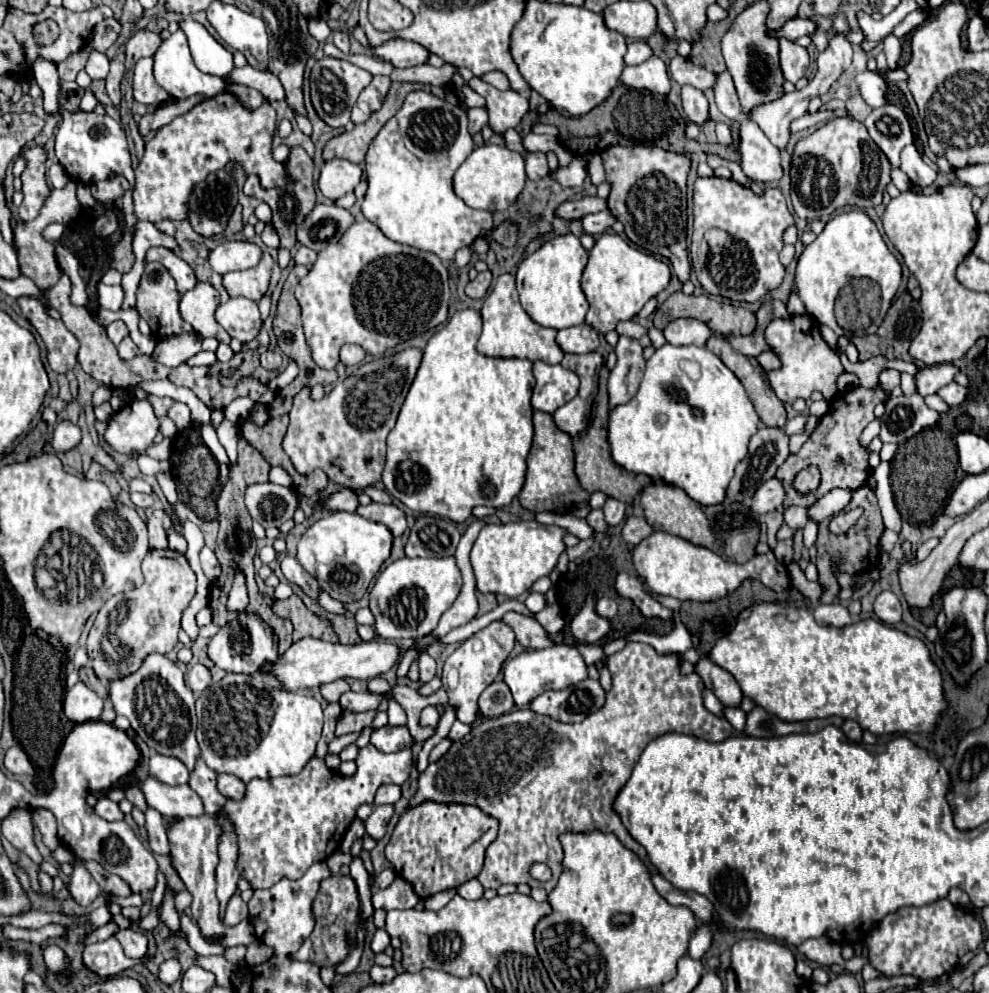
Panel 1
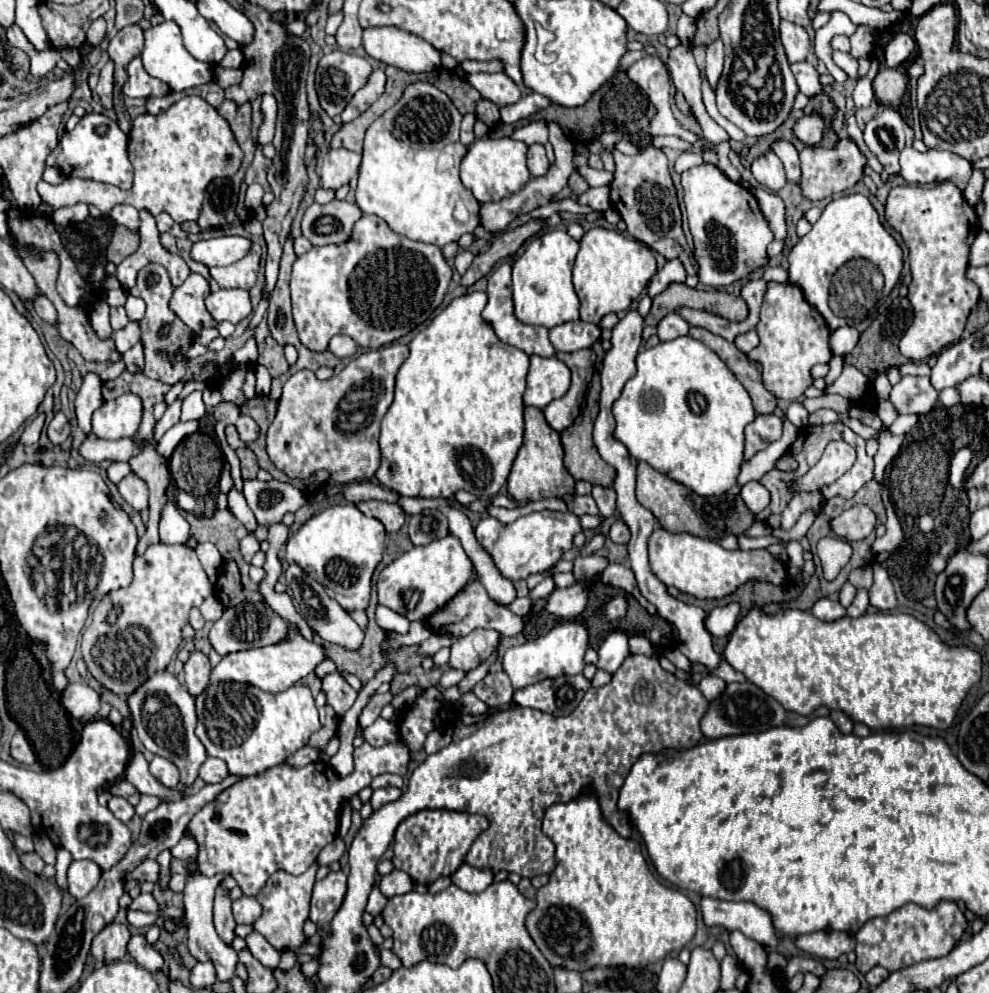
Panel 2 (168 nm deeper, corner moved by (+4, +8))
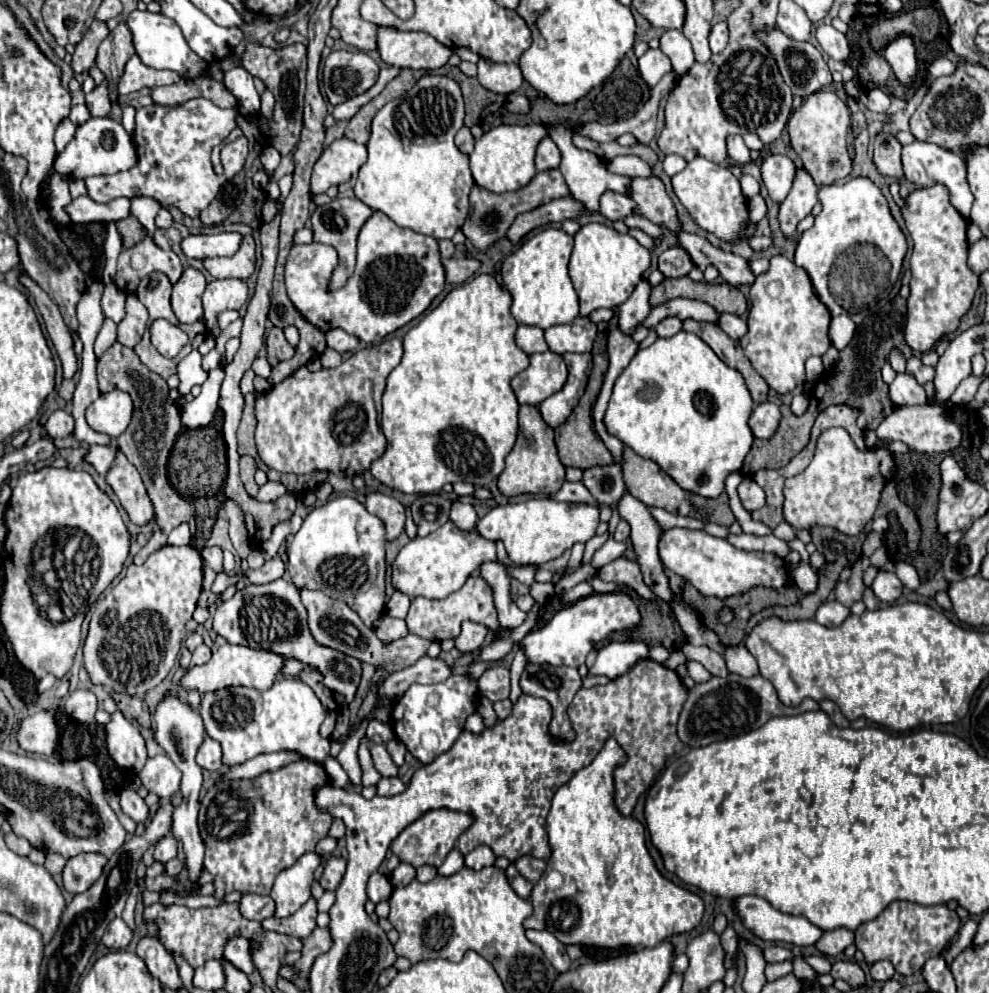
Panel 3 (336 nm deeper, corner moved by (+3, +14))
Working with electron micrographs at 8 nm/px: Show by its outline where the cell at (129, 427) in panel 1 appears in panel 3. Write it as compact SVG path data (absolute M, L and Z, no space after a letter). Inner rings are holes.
M113 390L101 394L89 408L87 408L87 424L95 432L105 432L107 436L121 436L129 426L133 414L133 400L127 392Z

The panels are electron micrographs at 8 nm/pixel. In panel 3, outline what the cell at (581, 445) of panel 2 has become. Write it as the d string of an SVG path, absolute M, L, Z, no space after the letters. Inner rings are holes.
M601 334L595 342L595 348L591 350L593 352L593 370L589 374L589 384L587 384L587 390L585 394L581 396L577 408L573 410L573 414L569 416L569 420L565 424L561 424L561 428L555 428L555 442L557 442L557 448L559 448L559 458L563 462L563 466L575 466L575 468L593 468L593 466L605 466L605 464L613 464L613 456L611 452L605 448L605 444L601 442L601 438L595 434L593 430L593 416L591 416L591 410L593 410L593 404L597 400L597 394L601 390L601 384L603 384L603 374L607 372L607 366L609 366L609 358L607 358L607 350L605 350L605 334Z

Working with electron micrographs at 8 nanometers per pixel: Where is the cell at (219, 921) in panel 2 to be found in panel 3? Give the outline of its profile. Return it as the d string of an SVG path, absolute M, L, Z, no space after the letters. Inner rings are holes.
M233 936L233 940L227 940L225 944L225 952L223 956L235 964L239 970L243 970L245 974L249 974L253 970L253 960L249 954L249 944L243 936Z

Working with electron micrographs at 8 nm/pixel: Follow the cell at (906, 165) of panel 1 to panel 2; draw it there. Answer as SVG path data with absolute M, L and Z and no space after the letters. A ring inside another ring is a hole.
M906 146L900 154L900 166L900 176L914 186L952 182L964 190L972 176L972 164L952 152L942 150L916 152L912 146Z

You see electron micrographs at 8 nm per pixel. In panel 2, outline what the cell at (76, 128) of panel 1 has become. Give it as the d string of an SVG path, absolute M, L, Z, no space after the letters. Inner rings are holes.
M86 114L72 132L64 132L56 150L48 156L46 166L58 168L64 176L88 178L104 184L118 186L122 190L132 188L132 164L128 160L128 136L118 128L114 120L104 114Z

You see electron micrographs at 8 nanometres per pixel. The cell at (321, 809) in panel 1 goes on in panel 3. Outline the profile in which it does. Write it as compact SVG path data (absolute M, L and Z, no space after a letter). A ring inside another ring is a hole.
M305 758L249 782L229 782L229 788L247 806L245 826L229 838L215 838L207 830L209 804L201 802L199 830L205 842L205 870L217 876L215 896L221 898L233 890L269 894L281 870L291 868L303 854L315 850L317 842L329 834L333 822L333 816L321 812L315 804L315 792L325 784L329 784L329 776L323 766Z

